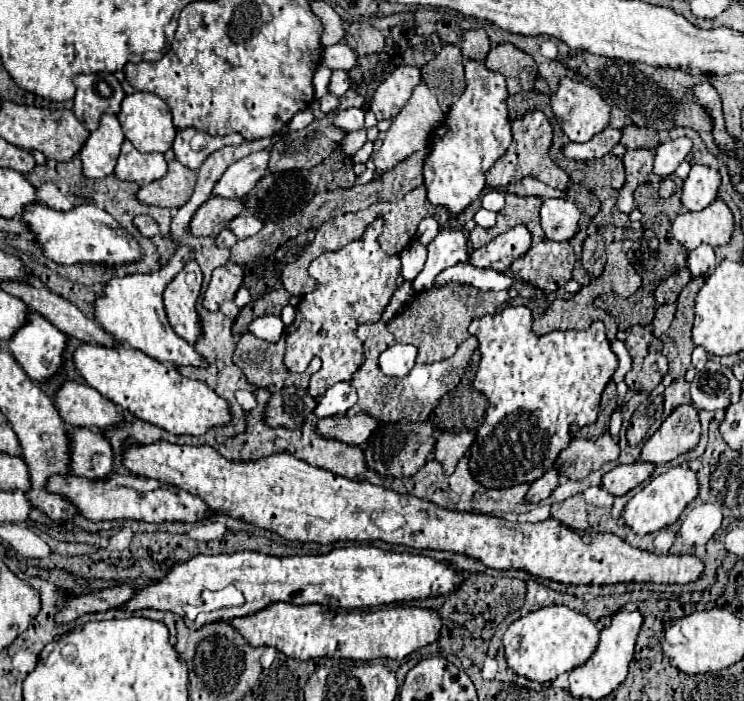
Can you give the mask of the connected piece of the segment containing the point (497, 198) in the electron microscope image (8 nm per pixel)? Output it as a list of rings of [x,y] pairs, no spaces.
[[[491,190],[487,192],[483,198],[481,198],[481,204],[485,210],[491,210],[491,212],[499,212],[505,204],[505,194],[499,192],[499,190]]]

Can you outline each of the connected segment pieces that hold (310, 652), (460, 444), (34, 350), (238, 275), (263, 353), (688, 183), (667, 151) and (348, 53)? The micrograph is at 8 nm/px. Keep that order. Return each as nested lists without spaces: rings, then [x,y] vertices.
[[[277,602],[249,618],[231,622],[251,646],[275,646],[289,658],[349,658],[369,662],[375,658],[403,660],[411,652],[429,646],[441,638],[443,620],[437,610],[417,606],[387,606],[367,612],[335,612],[321,604],[293,606]]]
[[[439,432],[435,444],[435,458],[443,464],[445,474],[451,474],[459,460],[475,442],[475,432]]]
[[[31,314],[29,324],[25,324],[17,334],[9,340],[9,348],[19,366],[27,372],[27,376],[35,382],[49,382],[63,368],[63,352],[67,348],[67,336],[57,330],[51,322],[47,322],[41,314]]]
[[[235,262],[215,268],[211,284],[209,284],[205,298],[203,298],[203,306],[207,310],[219,310],[219,306],[225,300],[233,300],[235,292],[243,284],[243,274],[245,274],[245,266],[235,264]]]
[[[247,332],[237,342],[233,360],[237,362],[237,366],[241,366],[241,370],[249,378],[249,382],[253,382],[257,386],[263,386],[263,388],[273,386],[275,372],[277,372],[279,378],[283,380],[283,386],[307,388],[309,378],[321,367],[321,360],[318,357],[313,358],[309,368],[303,374],[295,374],[285,368],[283,354],[285,354],[285,332],[281,334],[281,338],[277,342],[267,342],[267,340],[253,336],[251,332]]]
[[[693,164],[689,176],[683,184],[681,202],[693,212],[703,210],[713,200],[717,200],[719,186],[721,186],[719,170],[709,168],[709,166],[701,166],[701,164]]]
[[[677,138],[677,140],[667,140],[663,142],[657,152],[655,152],[655,166],[653,172],[657,176],[669,176],[677,170],[677,166],[687,158],[687,154],[691,152],[693,142],[689,138]]]
[[[339,42],[335,46],[325,48],[321,64],[331,70],[351,70],[357,64],[357,56],[345,42]]]

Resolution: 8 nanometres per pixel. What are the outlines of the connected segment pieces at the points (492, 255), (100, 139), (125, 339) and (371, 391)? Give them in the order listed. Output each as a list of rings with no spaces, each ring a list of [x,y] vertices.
[[[519,224],[509,232],[499,234],[487,246],[473,250],[469,256],[469,264],[477,268],[493,268],[497,272],[507,272],[509,266],[531,248],[531,242],[531,232],[525,224]]]
[[[103,114],[101,126],[91,132],[79,156],[83,162],[83,174],[87,178],[105,178],[113,174],[117,164],[117,154],[121,150],[125,136],[115,114]]]
[[[181,246],[175,256],[169,260],[167,266],[163,266],[155,274],[131,274],[125,278],[113,278],[105,286],[105,294],[97,298],[95,302],[95,318],[101,322],[101,326],[113,334],[119,342],[145,352],[147,356],[173,366],[195,366],[195,368],[207,368],[209,362],[181,336],[175,334],[171,328],[165,306],[163,306],[163,290],[165,286],[183,270],[183,266],[191,260],[191,248]]]
[[[383,320],[373,322],[371,334],[367,332],[367,340],[365,340],[365,366],[361,366],[361,370],[357,370],[357,378],[352,378],[350,381],[352,386],[357,386],[359,400],[353,406],[353,410],[347,410],[347,416],[369,412],[371,416],[377,416],[383,422],[385,420],[387,422],[425,422],[429,414],[435,410],[435,406],[439,404],[441,396],[459,384],[471,360],[471,354],[479,348],[477,338],[469,336],[463,344],[459,344],[459,350],[453,354],[453,358],[447,358],[445,362],[437,362],[437,366],[415,366],[411,374],[407,374],[405,378],[389,378],[379,368],[379,354],[393,344],[395,344],[395,336],[387,330],[387,324]]]

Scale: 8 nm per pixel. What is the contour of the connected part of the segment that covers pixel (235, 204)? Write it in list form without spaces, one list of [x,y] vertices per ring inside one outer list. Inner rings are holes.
[[[211,196],[205,204],[199,206],[195,218],[189,224],[193,236],[211,236],[219,230],[225,230],[229,222],[245,210],[243,198],[223,198]]]

